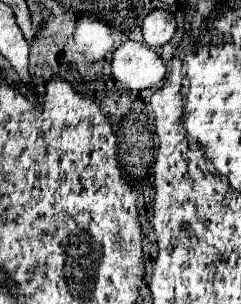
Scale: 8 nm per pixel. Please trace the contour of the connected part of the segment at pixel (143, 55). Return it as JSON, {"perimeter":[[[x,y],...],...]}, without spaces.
{"perimeter":[[[127,41],[113,53],[113,77],[127,89],[153,87],[165,77],[165,71],[163,59],[145,43]]]}

